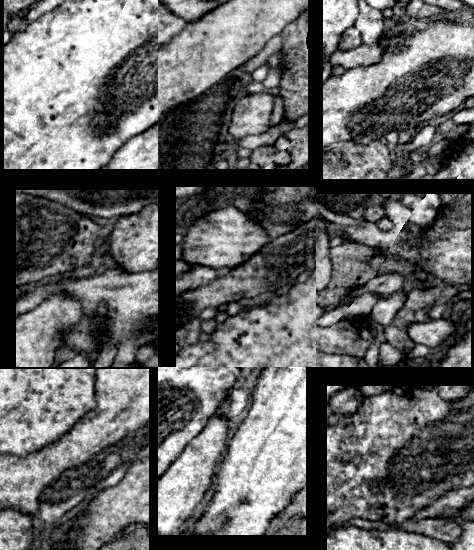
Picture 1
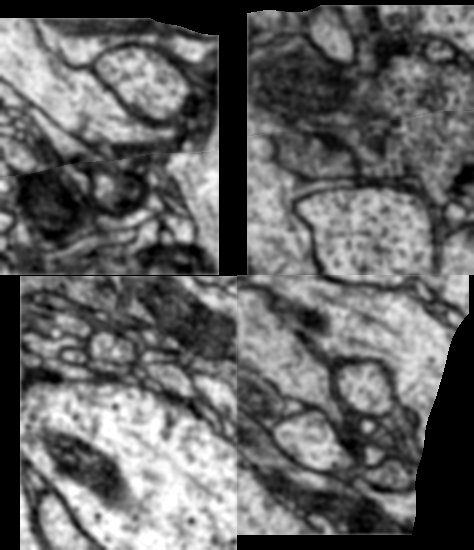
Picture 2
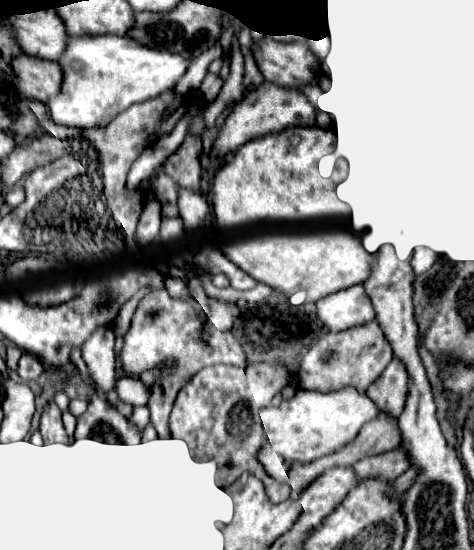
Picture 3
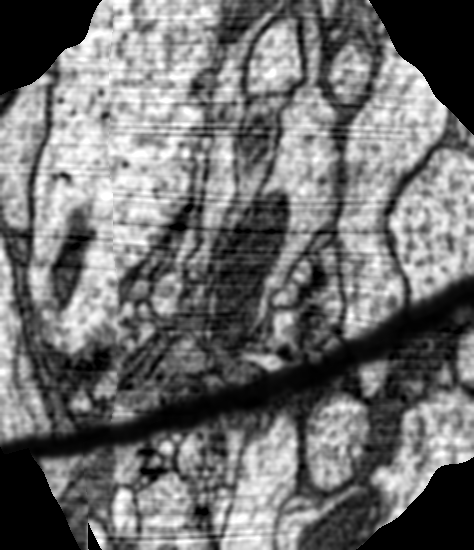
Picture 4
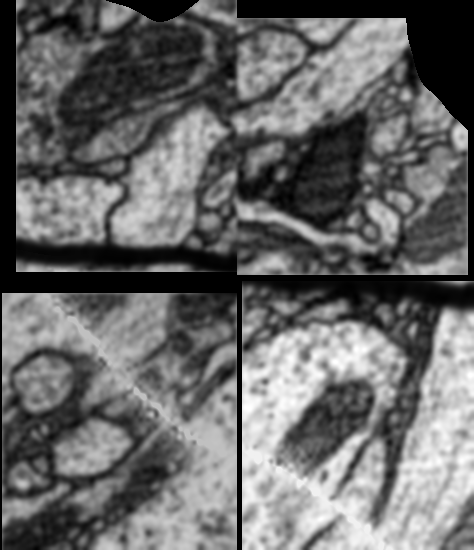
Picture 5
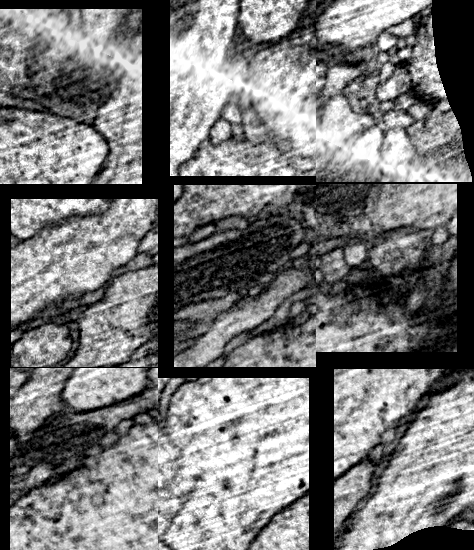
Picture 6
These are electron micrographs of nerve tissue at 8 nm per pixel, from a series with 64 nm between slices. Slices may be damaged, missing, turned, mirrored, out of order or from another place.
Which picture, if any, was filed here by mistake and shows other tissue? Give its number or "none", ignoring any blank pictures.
3

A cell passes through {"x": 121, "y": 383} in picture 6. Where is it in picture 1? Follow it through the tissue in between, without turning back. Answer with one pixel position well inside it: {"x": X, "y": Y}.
{"x": 224, "y": 238}

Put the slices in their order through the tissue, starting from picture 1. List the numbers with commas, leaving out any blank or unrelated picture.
1, 5, 2, 4, 6

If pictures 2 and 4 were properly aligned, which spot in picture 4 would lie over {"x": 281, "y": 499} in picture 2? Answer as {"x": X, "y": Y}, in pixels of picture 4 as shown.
{"x": 222, "y": 25}

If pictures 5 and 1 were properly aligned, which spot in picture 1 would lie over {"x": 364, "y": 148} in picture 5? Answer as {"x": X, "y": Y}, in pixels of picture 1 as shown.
{"x": 222, "y": 126}

